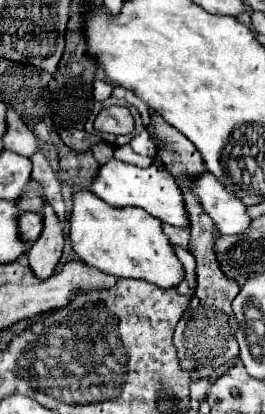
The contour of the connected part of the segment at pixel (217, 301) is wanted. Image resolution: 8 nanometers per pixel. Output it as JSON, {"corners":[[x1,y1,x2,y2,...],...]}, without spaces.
{"corners":[[186,188,184,204,186,214,190,216,190,252,196,258,196,292,190,298,182,320,176,324,174,332,174,346,178,352,178,360,184,372,190,372,194,378,216,378,226,372,226,364,238,358,238,342,236,342,236,318,232,312,232,300,238,296,240,286,236,280,230,280,222,274,216,254,214,254,214,240,218,230,212,218,202,210,196,196]]}

